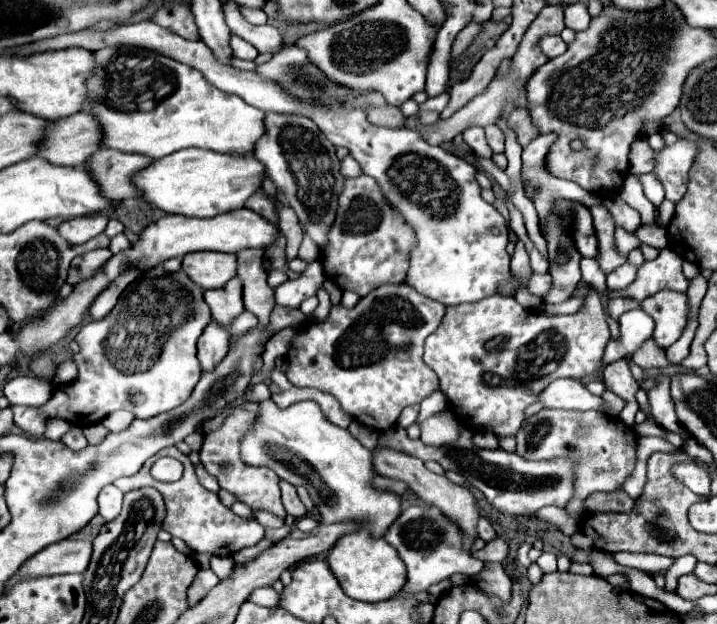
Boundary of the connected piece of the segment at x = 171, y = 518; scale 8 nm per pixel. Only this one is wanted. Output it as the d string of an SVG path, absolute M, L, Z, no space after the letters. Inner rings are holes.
M176 446L164 448L162 452L158 452L156 456L148 458L144 462L144 466L140 468L140 472L136 472L134 476L128 478L118 478L114 482L116 488L120 488L122 492L130 492L136 488L156 488L164 502L166 502L166 524L162 526L166 532L170 532L176 538L182 538L190 550L194 552L206 552L212 556L234 556L238 550L246 548L246 546L254 546L264 538L264 528L256 522L256 520L248 520L248 518L240 518L236 514L232 514L230 508L226 508L216 492L206 490L198 478L194 478L194 464L190 462L190 458L186 454L182 454ZM160 456L174 456L184 464L184 476L178 482L158 482L150 476L150 466L160 458Z

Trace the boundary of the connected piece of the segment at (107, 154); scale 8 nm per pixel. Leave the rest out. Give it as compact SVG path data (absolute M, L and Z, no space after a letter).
M104 148L88 160L86 168L92 172L106 198L126 200L140 196L140 188L132 184L132 176L150 166L152 162L154 158L148 158L144 154L128 154Z

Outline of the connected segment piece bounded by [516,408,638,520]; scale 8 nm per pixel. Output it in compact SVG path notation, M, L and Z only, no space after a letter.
M544 408L524 422L520 432L516 434L516 442L518 442L516 452L528 460L560 458L560 456L580 460L576 472L576 496L568 504L568 512L576 520L580 520L586 512L584 500L588 494L620 490L624 480L632 474L636 464L638 436L632 430L626 430L626 426L616 418L608 418L606 414L596 410L580 412L580 410Z

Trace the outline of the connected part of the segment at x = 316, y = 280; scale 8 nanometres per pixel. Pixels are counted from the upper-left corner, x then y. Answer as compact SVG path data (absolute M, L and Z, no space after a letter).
M314 260L308 264L308 268L296 278L296 280L286 280L274 290L276 304L284 308L298 308L306 298L316 296L316 292L322 288L326 280L324 268L320 260Z

